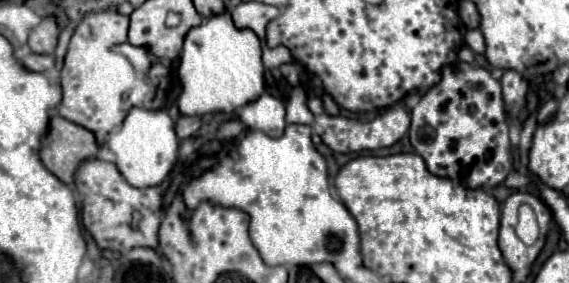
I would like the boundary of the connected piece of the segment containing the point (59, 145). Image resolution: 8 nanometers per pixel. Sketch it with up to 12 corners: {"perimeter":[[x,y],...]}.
{"perimeter":[[52,116],[40,158],[72,186],[80,162],[96,158],[94,132]]}

